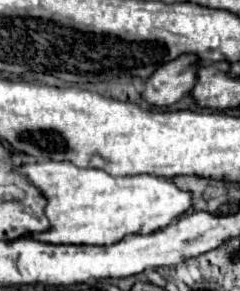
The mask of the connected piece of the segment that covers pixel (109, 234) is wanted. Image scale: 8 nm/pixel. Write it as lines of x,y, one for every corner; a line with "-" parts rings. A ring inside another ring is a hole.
44,161
22,165
16,169
46,197
46,217
50,229
42,233
26,233
52,245
110,245
126,235
144,235
170,225
190,207
190,193
180,191
170,179
154,175
112,177
102,169
80,169
66,161

